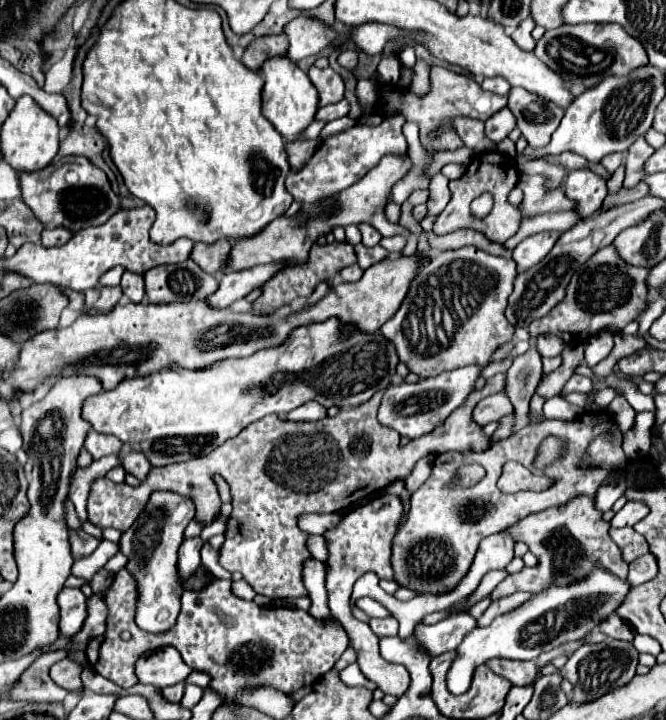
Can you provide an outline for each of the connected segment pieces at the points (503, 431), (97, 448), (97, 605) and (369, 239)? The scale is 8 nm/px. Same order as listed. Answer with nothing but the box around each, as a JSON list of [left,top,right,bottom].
[[492,413,516,443],[84,429,122,459],[70,595,106,645],[358,223,382,247]]

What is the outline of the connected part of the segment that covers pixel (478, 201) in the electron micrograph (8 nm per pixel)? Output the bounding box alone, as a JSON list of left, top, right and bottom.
[472,193,494,219]

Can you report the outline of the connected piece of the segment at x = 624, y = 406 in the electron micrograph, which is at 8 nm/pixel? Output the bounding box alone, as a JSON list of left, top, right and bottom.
[608,395,634,433]

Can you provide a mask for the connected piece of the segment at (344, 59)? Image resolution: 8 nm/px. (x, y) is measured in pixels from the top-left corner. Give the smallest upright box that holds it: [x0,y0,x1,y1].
[337,50,356,71]

